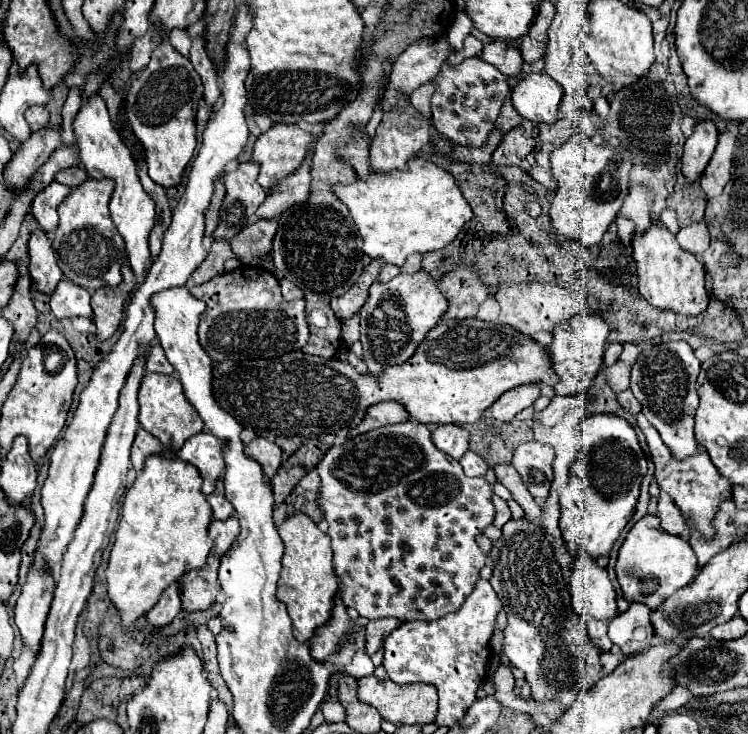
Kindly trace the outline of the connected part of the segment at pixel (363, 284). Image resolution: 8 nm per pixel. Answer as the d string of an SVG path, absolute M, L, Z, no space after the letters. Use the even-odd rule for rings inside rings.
M374 259L364 271L362 275L358 277L358 281L340 297L334 297L330 303L332 303L332 309L336 313L336 317L340 321L356 315L362 307L362 303L366 301L366 295L368 295L368 289L370 285L376 281L378 273L380 273L380 267L382 267L382 261L380 259Z

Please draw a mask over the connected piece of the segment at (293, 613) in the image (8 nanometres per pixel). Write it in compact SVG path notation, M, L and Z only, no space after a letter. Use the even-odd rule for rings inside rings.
M292 515L280 527L278 533L284 541L282 573L278 581L276 597L286 605L292 619L294 637L300 643L310 643L316 629L324 627L332 617L334 597L338 593L338 577L332 565L332 543L326 533L322 533L308 515Z

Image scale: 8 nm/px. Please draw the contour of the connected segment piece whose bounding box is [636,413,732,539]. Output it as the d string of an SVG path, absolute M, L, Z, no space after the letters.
M642 413L636 415L636 419L638 419L638 427L646 435L650 457L652 457L655 467L654 477L658 481L660 489L666 491L674 499L674 505L680 509L680 513L682 513L684 519L694 519L694 527L706 539L712 539L714 533L716 533L714 527L712 527L712 519L718 513L718 505L720 505L720 501L726 501L726 499L732 497L730 483L726 483L726 479L722 479L722 475L718 475L718 471L710 463L710 457L706 455L706 451L698 449L694 455L676 461L676 457L664 445L664 441L660 439L658 431L648 423L648 419Z

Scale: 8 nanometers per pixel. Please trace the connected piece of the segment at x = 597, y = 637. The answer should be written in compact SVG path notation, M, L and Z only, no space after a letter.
M594 619L588 621L588 637L590 637L590 641L592 641L602 653L608 653L610 647L612 647L612 641L608 639L606 631L608 631L608 623L594 621Z

